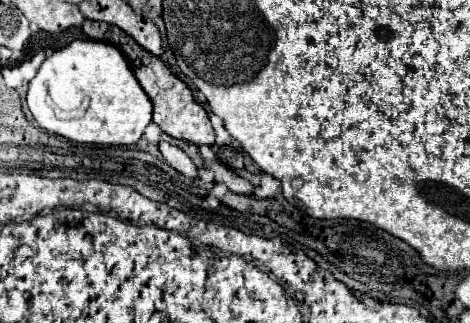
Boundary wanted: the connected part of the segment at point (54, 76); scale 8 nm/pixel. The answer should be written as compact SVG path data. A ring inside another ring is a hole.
M73 41L47 57L29 83L27 105L39 127L77 143L133 145L151 123L151 101L123 53L101 41Z

